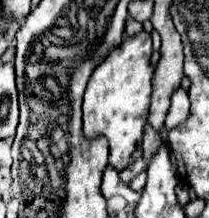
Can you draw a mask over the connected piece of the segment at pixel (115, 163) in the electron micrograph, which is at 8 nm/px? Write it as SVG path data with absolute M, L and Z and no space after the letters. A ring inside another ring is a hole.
M139 32L125 38L89 78L83 100L83 134L89 140L97 136L105 136L109 140L109 166L117 172L131 166L143 154L143 126L149 114L153 72L151 36L147 32Z

